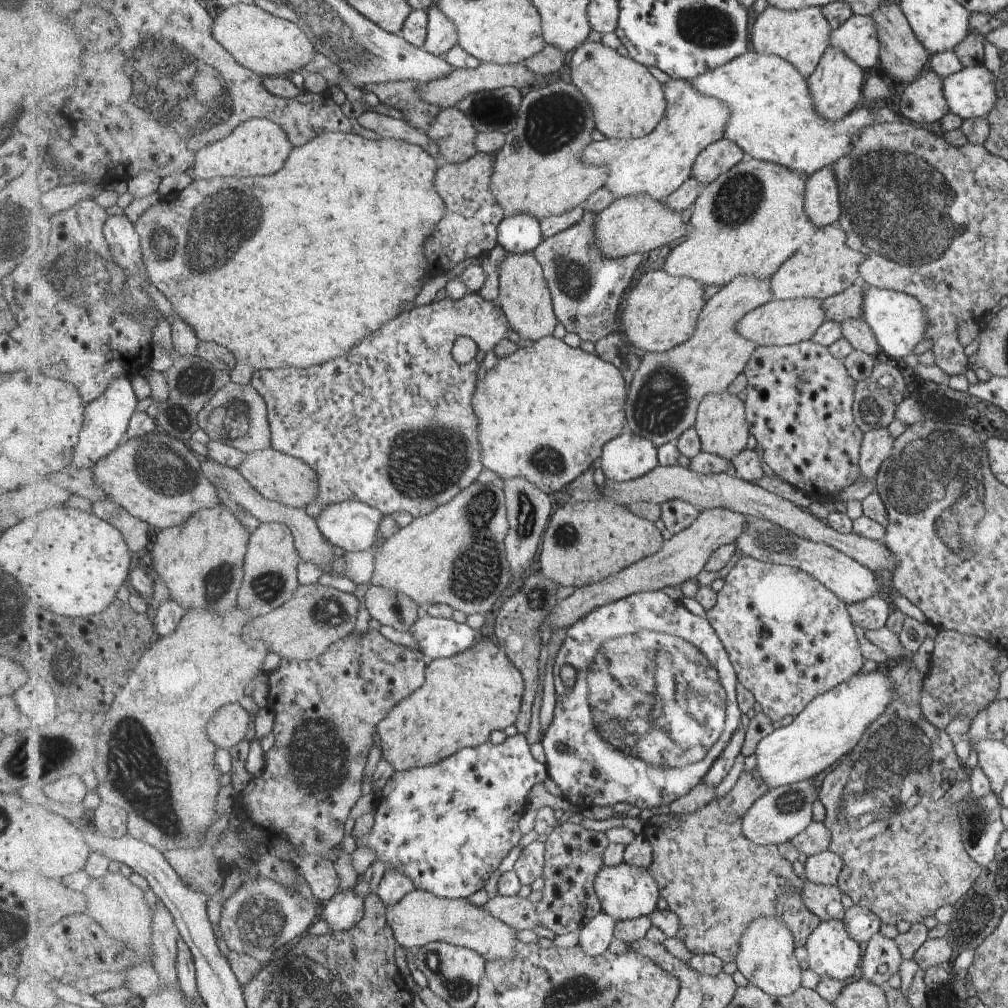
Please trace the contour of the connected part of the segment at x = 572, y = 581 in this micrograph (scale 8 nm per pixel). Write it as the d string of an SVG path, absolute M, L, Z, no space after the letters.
M570 500L551 516L543 538L540 569L559 586L577 589L603 581L661 552L665 542L661 530L651 520L639 518L618 501Z

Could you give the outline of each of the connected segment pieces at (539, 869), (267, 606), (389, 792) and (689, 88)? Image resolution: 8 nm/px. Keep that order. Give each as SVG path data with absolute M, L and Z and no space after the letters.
M534 841L522 850L514 864L514 870L523 885L531 886L539 876L544 875L545 856L546 844L543 842Z
M261 523L252 533L244 561L245 586L241 588L239 604L247 608L253 620L270 614L293 600L302 583L299 581L299 566L302 562L291 530L285 524Z
M517 733L514 737L507 737L502 744L493 744L493 742L487 742L486 744L477 747L466 747L459 750L456 754L445 758L437 764L423 766L421 768L413 768L411 770L405 770L405 772L396 772L387 781L385 787L381 790L381 802L376 810L375 824L373 824L373 832L369 836L363 836L363 838L354 838L357 846L369 846L373 852L375 852L375 862L380 861L385 864L386 872L403 872L407 878L411 878L411 882L415 885L417 890L427 890L432 894L439 897L461 899L479 892L483 889L485 883L491 874L495 872L503 864L503 860L511 854L511 850L519 844L519 840L523 838L523 834L520 828L520 821L527 813L527 805L529 794L531 790L539 784L543 784L549 777L548 767L546 764L541 764L533 758L533 752L531 752L531 746L529 742L525 740L525 736L522 733Z
M671 79L663 86L668 111L664 121L652 134L639 139L604 139L589 144L583 150L581 160L585 166L609 168L609 178L604 188L613 192L615 201L641 194L664 201L692 178L693 166L699 154L724 139L731 117L727 103L719 98L700 95L689 80Z

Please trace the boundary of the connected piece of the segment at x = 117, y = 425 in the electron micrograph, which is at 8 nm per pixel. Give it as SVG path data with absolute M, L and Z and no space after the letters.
M127 375L115 377L107 390L96 401L86 405L84 429L77 443L72 465L75 468L94 468L94 466L120 447L125 440L132 416L137 412L140 398Z

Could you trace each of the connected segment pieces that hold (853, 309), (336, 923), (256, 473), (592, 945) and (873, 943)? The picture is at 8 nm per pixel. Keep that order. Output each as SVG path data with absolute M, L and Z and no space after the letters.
M851 286L845 292L824 300L826 320L843 323L848 319L862 319L863 302L865 302L865 286Z
M355 890L339 892L331 901L324 903L321 918L329 924L330 932L337 930L351 930L357 927L365 915L365 899L355 894Z
M272 446L262 451L250 453L245 462L238 468L245 478L265 498L299 509L309 504L318 504L320 497L320 476L307 462L278 451Z
M603 911L597 914L580 931L579 945L590 956L600 956L607 953L607 948L615 939L616 920Z
M873 934L873 939L867 944L862 961L861 979L873 982L875 986L885 987L887 980L898 972L901 959L894 940Z

